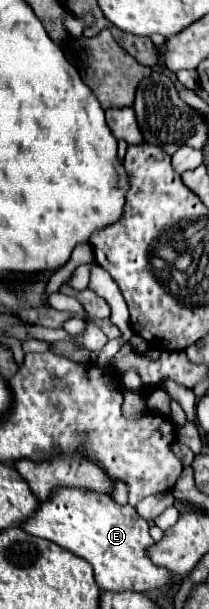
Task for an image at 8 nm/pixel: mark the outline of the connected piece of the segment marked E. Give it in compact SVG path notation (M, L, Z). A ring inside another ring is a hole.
M58 486L58 490L54 490L46 502L40 502L38 510L20 524L20 528L90 562L100 590L152 592L170 584L168 570L158 568L146 556L146 546L154 544L148 534L148 522L136 508L130 504L122 506L112 498L106 498L106 494L90 494L90 490Z

